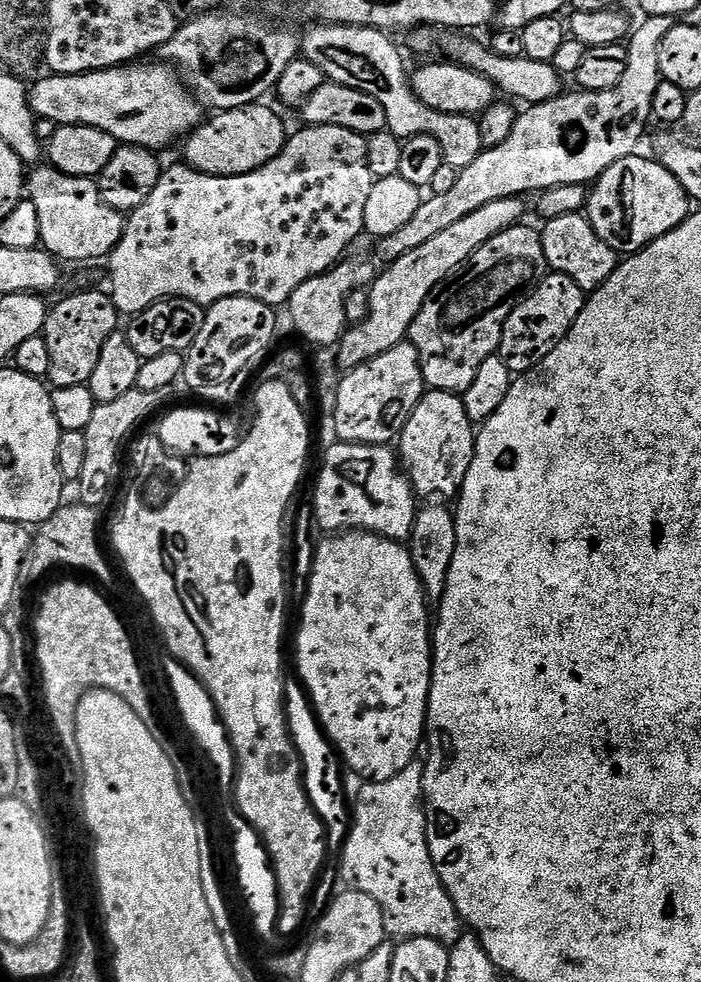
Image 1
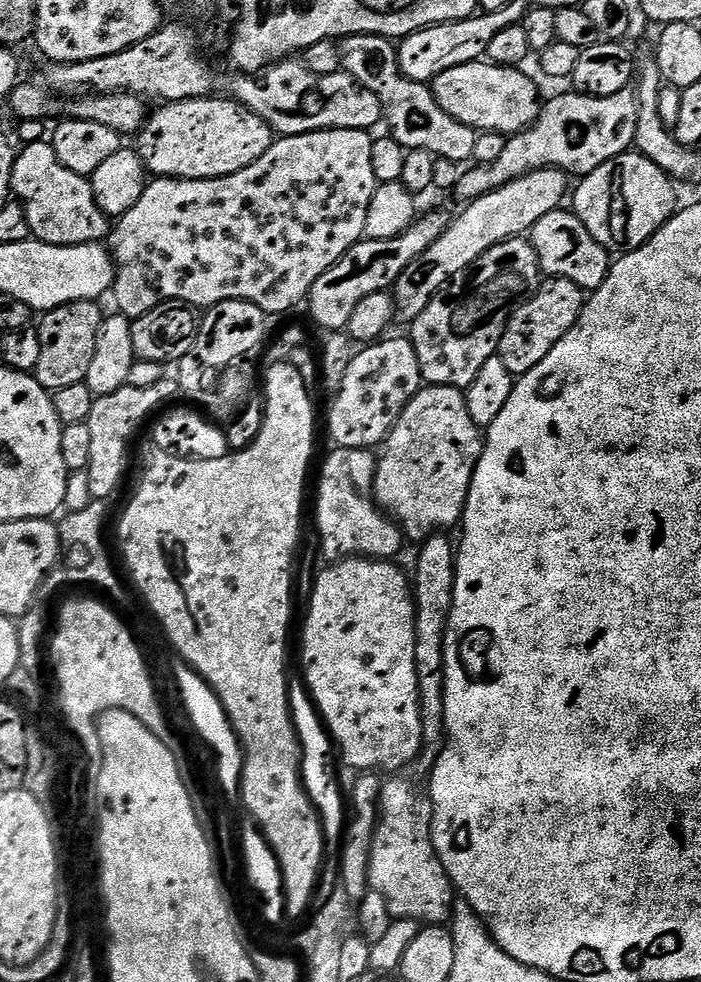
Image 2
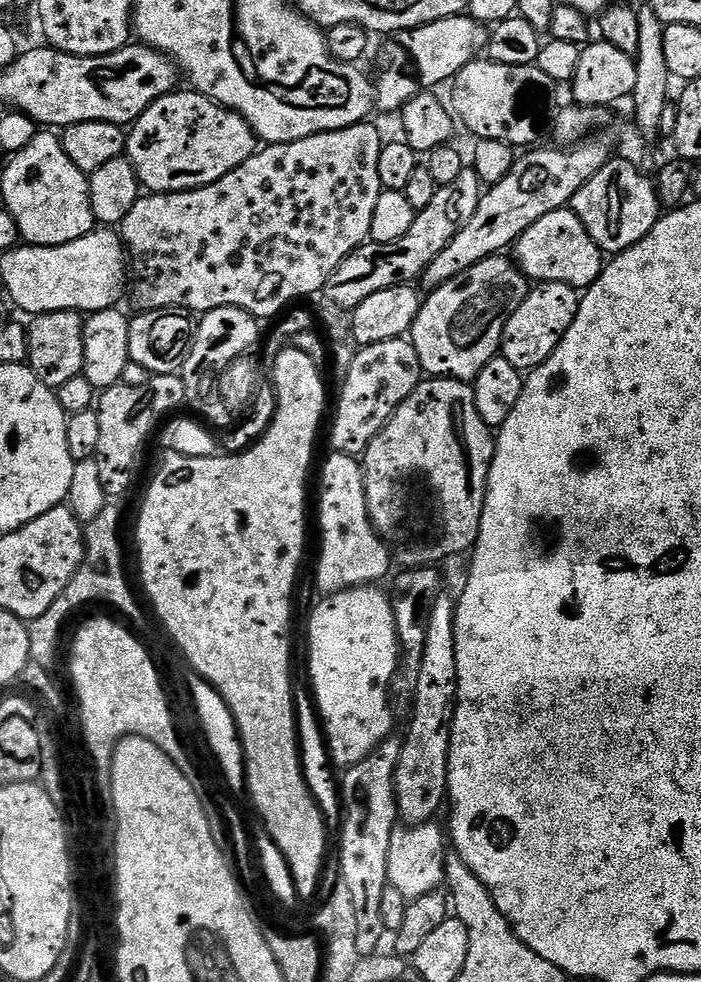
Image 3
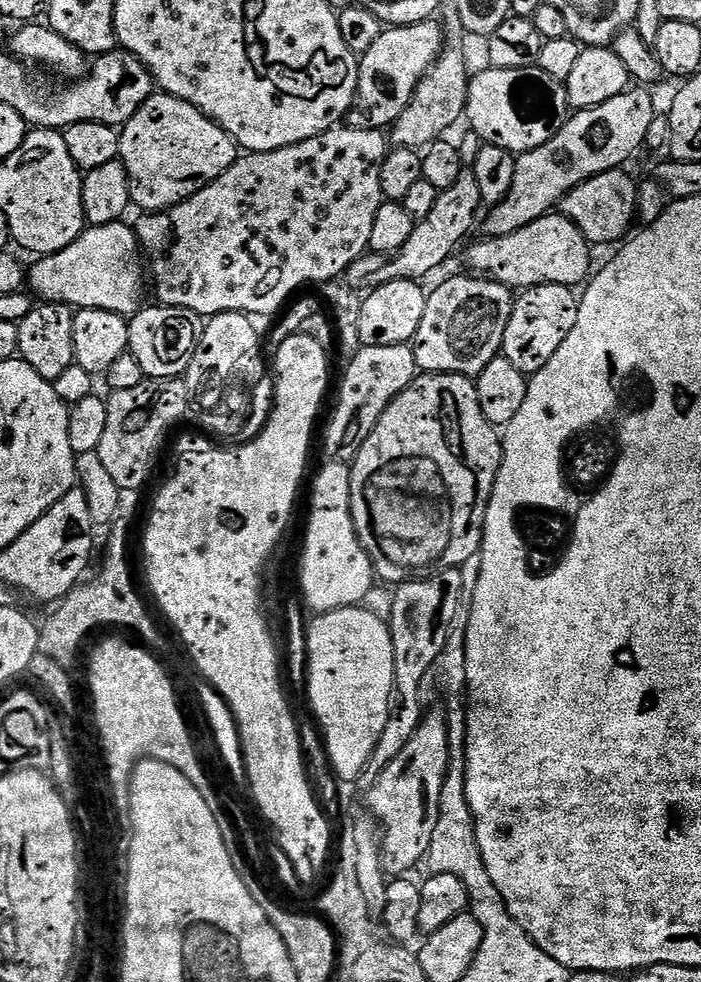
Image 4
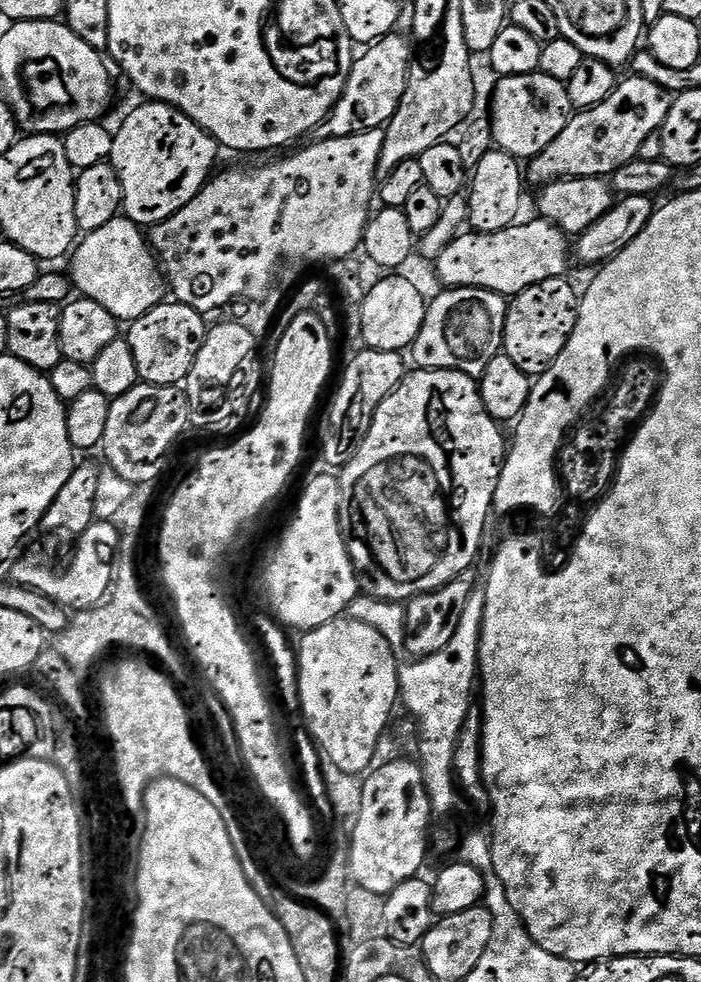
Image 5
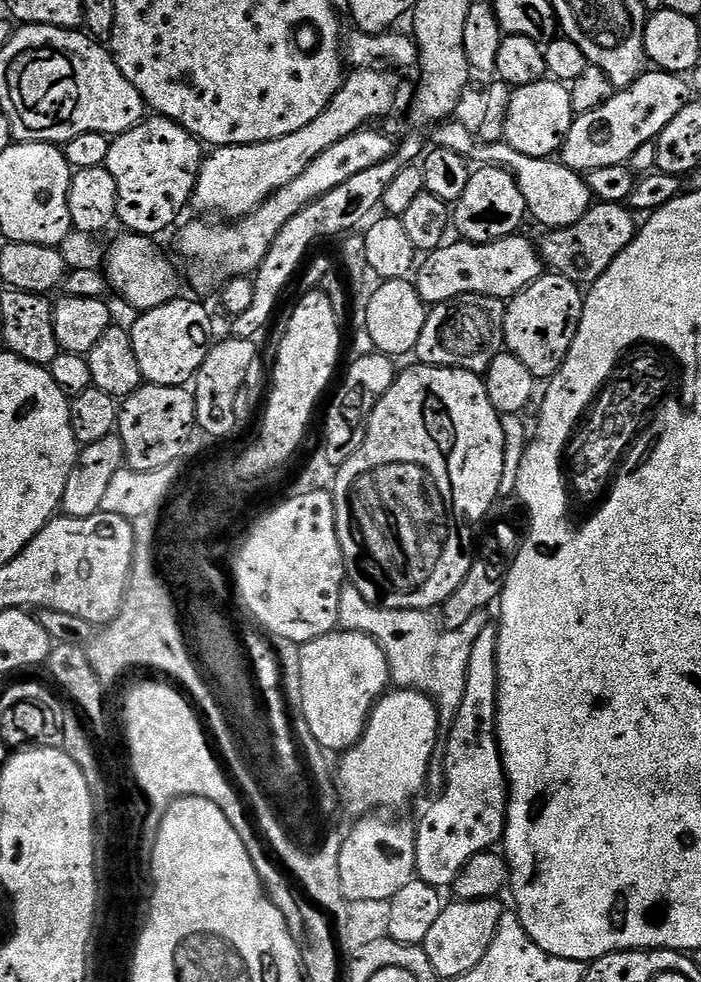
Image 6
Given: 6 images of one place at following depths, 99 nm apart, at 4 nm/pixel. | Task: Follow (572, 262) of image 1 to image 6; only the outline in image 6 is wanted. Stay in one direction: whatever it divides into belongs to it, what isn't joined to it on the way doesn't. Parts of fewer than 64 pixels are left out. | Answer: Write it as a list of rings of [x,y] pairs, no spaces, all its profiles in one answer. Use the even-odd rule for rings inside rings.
[[[524,234],[507,236],[489,244],[445,243],[435,252],[427,253],[414,276],[418,294],[425,305],[445,304],[459,296],[478,294],[495,300],[509,301],[535,280],[545,275],[546,265],[540,257],[540,249],[524,237]]]

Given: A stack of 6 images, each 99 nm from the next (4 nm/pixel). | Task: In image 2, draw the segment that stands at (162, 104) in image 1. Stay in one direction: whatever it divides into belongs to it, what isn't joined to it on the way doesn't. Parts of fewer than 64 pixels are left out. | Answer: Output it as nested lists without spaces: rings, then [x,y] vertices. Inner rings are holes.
[[[17,83],[14,91],[8,95],[6,107],[16,115],[17,121],[42,120],[47,121],[48,116],[59,117],[60,111],[64,108],[63,115],[74,120],[85,120],[86,122],[98,122],[102,126],[110,126],[110,130],[119,132],[121,137],[128,138],[128,135],[139,133],[144,126],[146,111],[144,112],[145,101],[138,96],[132,96],[128,92],[109,92],[107,94],[80,94],[75,98],[68,98],[63,104],[61,97],[55,91],[49,90],[43,83],[24,84]]]

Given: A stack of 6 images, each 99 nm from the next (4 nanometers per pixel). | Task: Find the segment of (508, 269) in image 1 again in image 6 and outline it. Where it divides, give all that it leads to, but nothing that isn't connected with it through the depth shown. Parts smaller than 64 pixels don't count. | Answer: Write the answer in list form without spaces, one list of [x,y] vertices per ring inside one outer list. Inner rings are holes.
[[[466,294],[454,298],[445,304],[437,304],[422,326],[422,338],[414,353],[420,364],[430,364],[438,368],[461,368],[477,374],[487,373],[490,362],[504,346],[504,310],[505,301],[489,296]]]

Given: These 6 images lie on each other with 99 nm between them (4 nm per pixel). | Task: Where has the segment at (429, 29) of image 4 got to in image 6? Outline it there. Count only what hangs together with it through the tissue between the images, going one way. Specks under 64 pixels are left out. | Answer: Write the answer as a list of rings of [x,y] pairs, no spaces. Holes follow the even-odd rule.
[[[358,68],[349,71],[334,98],[302,130],[286,134],[286,138],[274,138],[261,144],[231,144],[229,148],[216,148],[203,157],[196,188],[192,191],[191,207],[197,208],[204,218],[219,218],[224,222],[243,220],[255,208],[261,208],[278,190],[282,190],[322,150],[330,150],[334,142],[342,142],[350,134],[367,129],[371,120],[384,116],[396,104],[396,84],[387,71],[375,68]]]

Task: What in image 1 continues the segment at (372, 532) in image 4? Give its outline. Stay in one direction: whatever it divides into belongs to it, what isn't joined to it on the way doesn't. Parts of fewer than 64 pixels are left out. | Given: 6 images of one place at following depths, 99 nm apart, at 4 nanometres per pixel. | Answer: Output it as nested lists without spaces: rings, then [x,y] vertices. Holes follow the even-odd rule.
[[[425,391],[398,437],[400,463],[413,489],[421,497],[455,497],[464,485],[466,470],[470,470],[470,462],[476,453],[476,434],[477,429],[457,393]]]

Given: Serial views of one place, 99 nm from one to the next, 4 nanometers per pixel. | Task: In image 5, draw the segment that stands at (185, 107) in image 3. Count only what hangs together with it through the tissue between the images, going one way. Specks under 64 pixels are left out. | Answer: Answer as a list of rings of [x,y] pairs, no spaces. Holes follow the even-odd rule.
[[[140,102],[136,109],[115,129],[112,138],[112,169],[118,174],[118,182],[122,182],[123,215],[141,226],[161,224],[166,218],[178,214],[186,202],[190,202],[203,190],[213,175],[212,167],[216,159],[222,155],[220,143],[200,124],[195,124],[186,114],[168,104]]]

